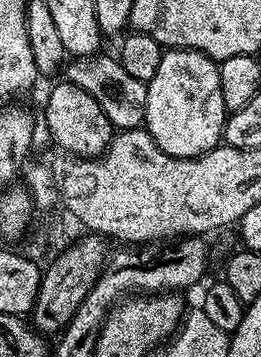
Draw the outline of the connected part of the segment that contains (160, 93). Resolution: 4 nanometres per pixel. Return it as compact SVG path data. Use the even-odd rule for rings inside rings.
M173 48L163 53L158 70L155 71L147 85L144 124L156 145L166 154L178 158L201 156L221 143L224 135L226 109L222 102L222 86L220 85L220 70L217 61L189 48Z

